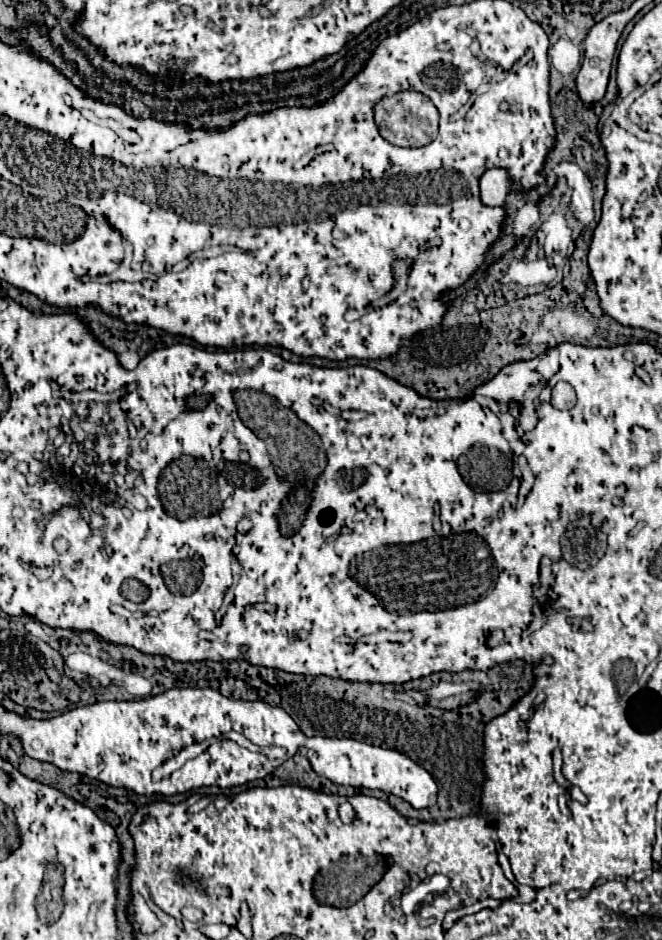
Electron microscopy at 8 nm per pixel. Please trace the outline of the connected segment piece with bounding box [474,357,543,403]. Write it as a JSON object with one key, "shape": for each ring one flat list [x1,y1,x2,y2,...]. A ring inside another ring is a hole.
{"shape":[[539,357,529,361,518,361,500,369,500,373,478,386,474,390,476,395,492,397,498,403,504,403,510,399,510,389,528,389,531,386,540,386,543,377,534,371],[530,381,538,381,536,385,530,385],[494,387,494,389,492,389]]}

